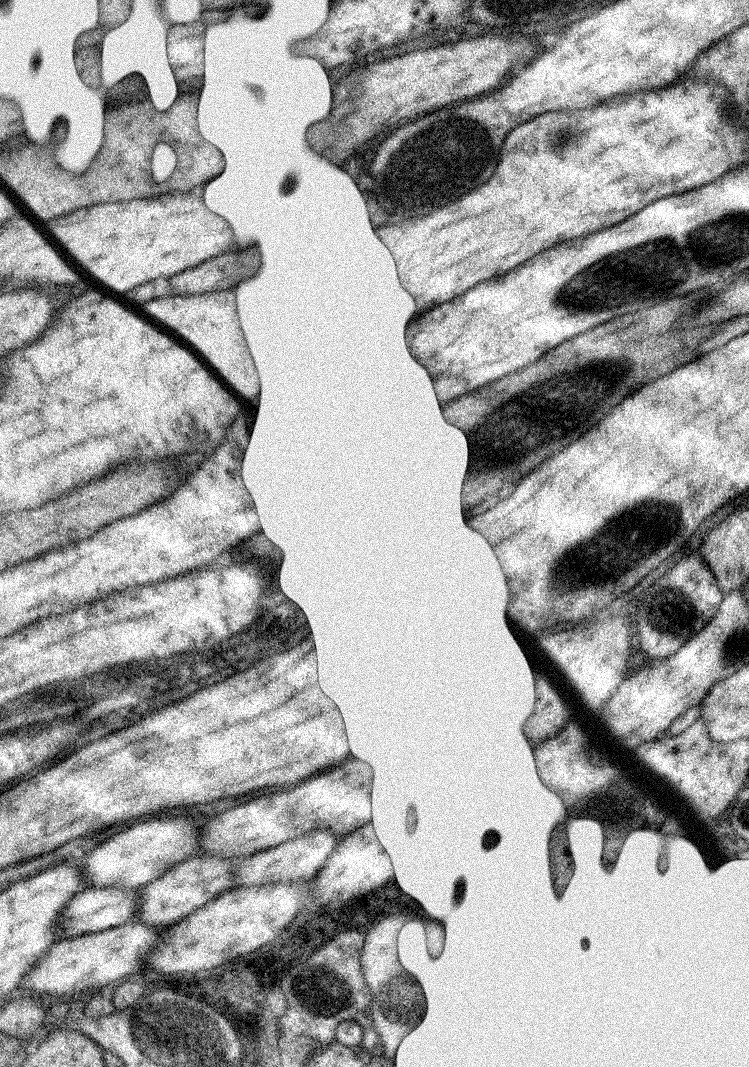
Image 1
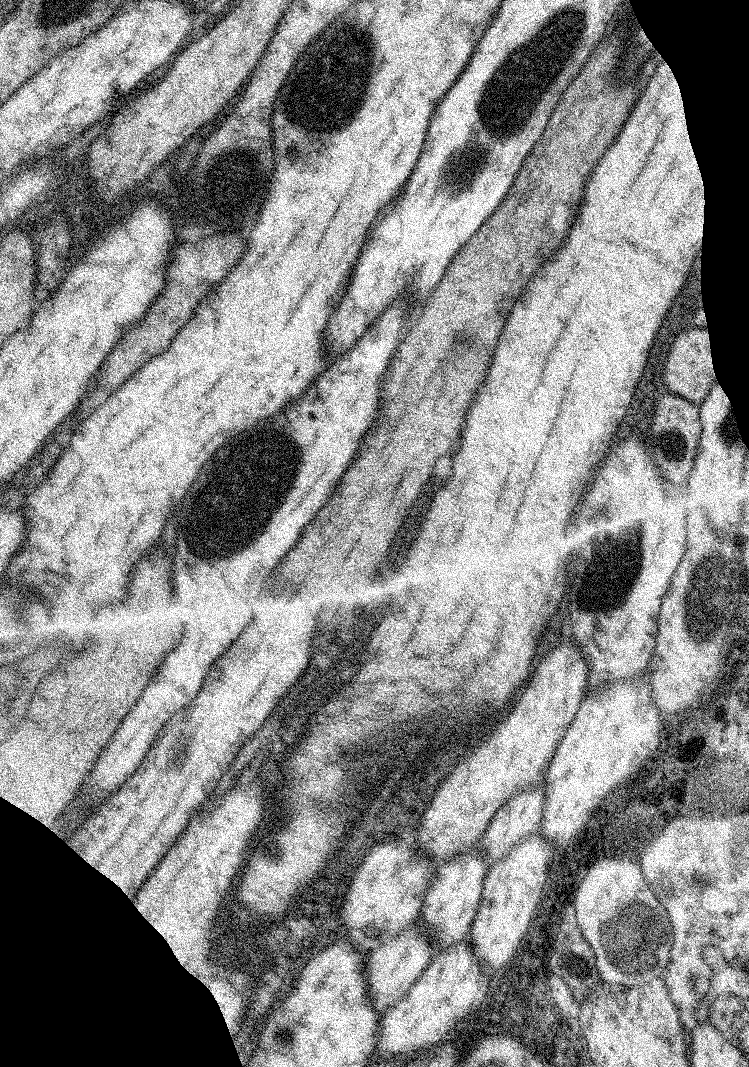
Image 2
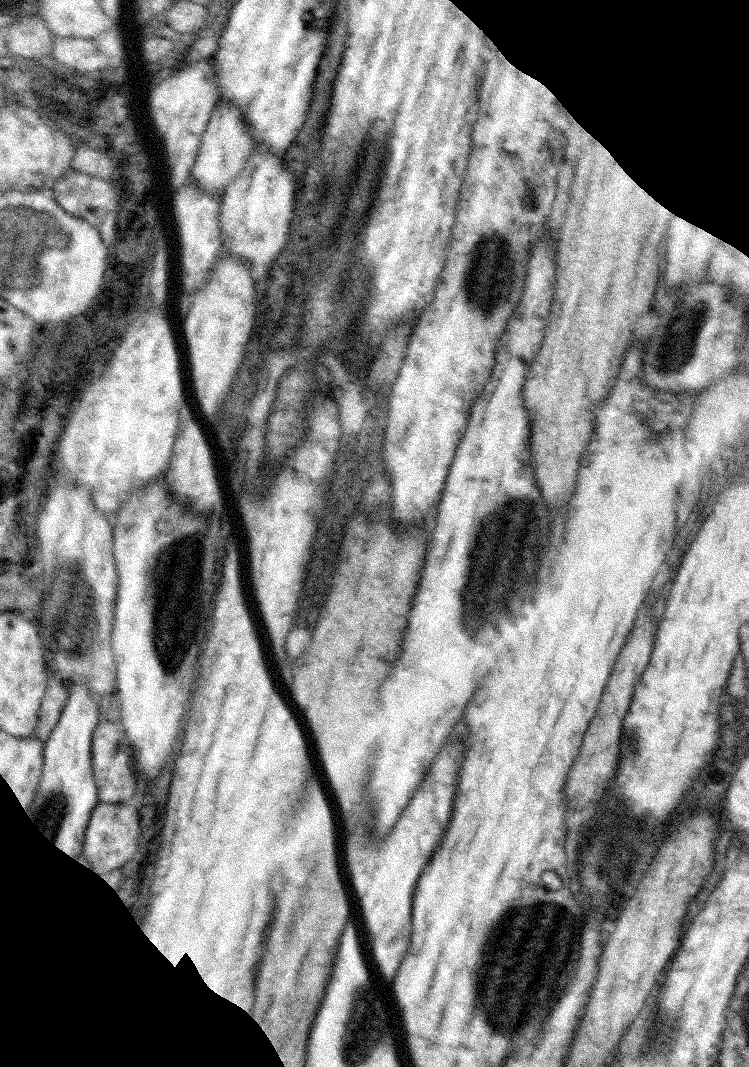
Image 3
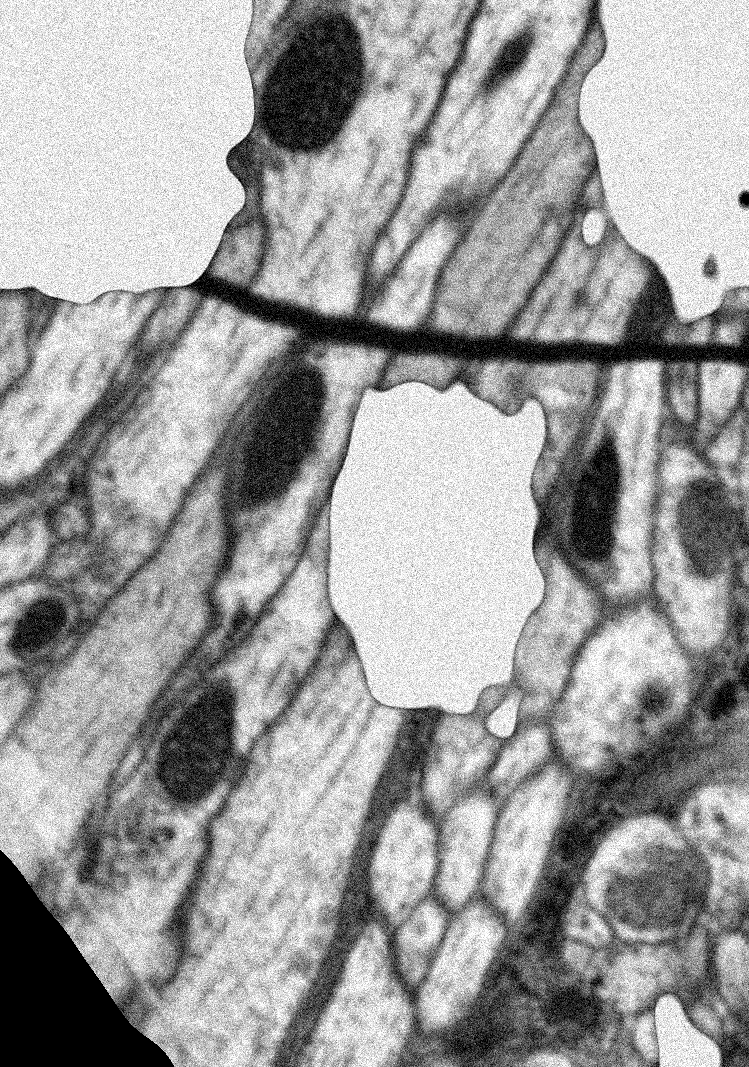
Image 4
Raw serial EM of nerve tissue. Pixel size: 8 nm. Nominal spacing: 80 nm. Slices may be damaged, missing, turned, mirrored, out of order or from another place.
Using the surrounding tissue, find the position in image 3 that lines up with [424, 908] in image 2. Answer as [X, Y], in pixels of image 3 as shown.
[222, 191]

